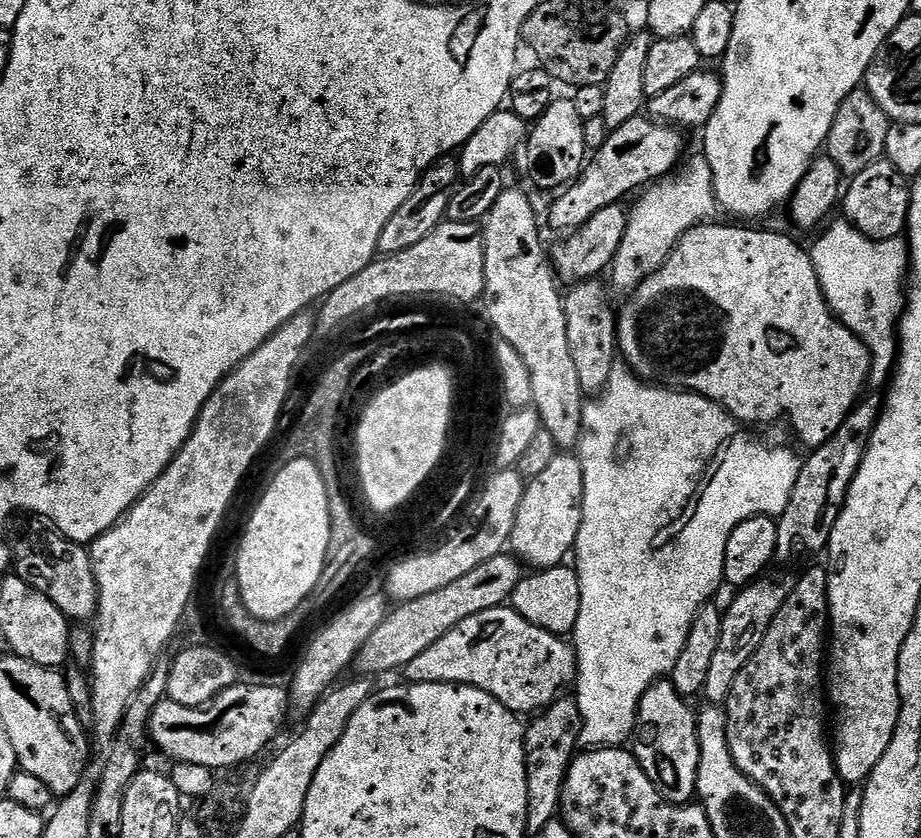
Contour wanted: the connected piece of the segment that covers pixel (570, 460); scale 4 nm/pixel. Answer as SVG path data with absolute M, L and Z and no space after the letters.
M557 454L554 462L538 478L527 481L524 497L518 506L518 518L515 519L514 530L510 541L511 551L533 569L559 567L567 555L575 549L578 530L582 522L582 502L584 501L584 479L582 478L582 462L576 454Z

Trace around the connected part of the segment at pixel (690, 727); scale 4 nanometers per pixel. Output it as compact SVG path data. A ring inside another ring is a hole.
M657 682L640 700L640 710L636 714L636 730L634 733L634 755L642 770L646 770L646 778L654 782L654 786L663 794L669 804L687 804L696 796L696 779L698 778L698 734L696 733L697 713L685 697L674 690L671 682Z

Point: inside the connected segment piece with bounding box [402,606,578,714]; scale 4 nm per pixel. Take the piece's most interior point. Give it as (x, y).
(524, 667)

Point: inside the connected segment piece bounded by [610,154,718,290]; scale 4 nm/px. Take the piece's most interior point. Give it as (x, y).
(668, 209)

